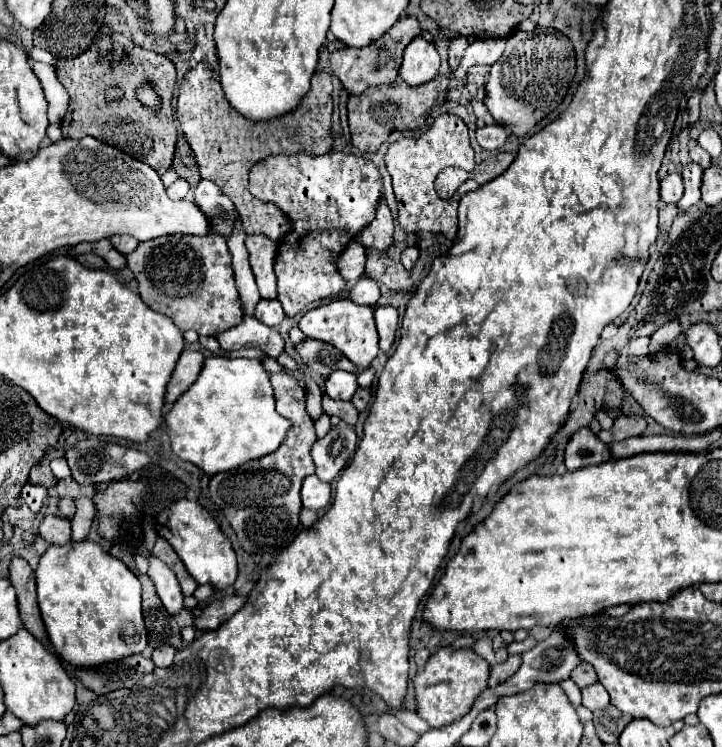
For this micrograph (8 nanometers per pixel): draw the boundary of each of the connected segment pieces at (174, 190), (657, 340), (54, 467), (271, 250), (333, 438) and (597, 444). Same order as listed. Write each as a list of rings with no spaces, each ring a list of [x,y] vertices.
[[[179,177],[173,185],[167,187],[167,195],[169,195],[171,199],[175,199],[175,201],[177,201],[177,199],[185,199],[187,193],[189,193],[189,183],[187,183],[185,179],[181,179],[181,177]]]
[[[669,321],[663,327],[659,327],[653,335],[651,335],[651,343],[649,343],[649,357],[657,355],[659,351],[663,351],[667,347],[669,341],[673,341],[677,335],[681,335],[681,325],[679,321]]]
[[[59,457],[59,459],[53,459],[49,467],[51,467],[51,471],[53,471],[53,475],[55,475],[57,479],[65,479],[65,477],[71,477],[71,469],[69,469],[67,461],[63,461],[63,457]]]
[[[247,235],[245,247],[249,251],[249,265],[253,269],[259,293],[263,299],[277,297],[277,283],[273,273],[273,261],[277,253],[277,243],[265,235]]]
[[[333,427],[323,439],[317,439],[311,449],[311,457],[315,461],[315,475],[331,483],[347,465],[351,455],[357,449],[357,435],[349,427]]]
[[[583,427],[575,431],[565,445],[565,455],[563,455],[563,465],[573,471],[581,469],[587,465],[599,465],[611,459],[611,449],[607,443],[599,441],[597,435],[589,429]]]

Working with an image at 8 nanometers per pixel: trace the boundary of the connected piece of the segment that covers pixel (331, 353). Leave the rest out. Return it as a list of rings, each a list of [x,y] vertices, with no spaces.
[[[303,339],[299,345],[295,345],[295,349],[301,355],[303,363],[319,375],[327,375],[335,369],[357,373],[357,369],[351,365],[351,361],[329,343],[323,343],[317,339]]]

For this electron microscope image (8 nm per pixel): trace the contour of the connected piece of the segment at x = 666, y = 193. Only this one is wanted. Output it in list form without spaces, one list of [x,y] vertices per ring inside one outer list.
[[[669,173],[661,181],[661,199],[665,203],[677,203],[683,195],[683,179],[677,173]]]

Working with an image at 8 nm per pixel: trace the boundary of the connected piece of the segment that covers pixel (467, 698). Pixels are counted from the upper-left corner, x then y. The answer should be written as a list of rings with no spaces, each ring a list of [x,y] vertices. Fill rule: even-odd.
[[[449,647],[439,649],[427,661],[427,665],[417,671],[413,685],[415,685],[415,701],[417,713],[431,725],[431,727],[445,727],[453,721],[459,721],[467,715],[479,697],[479,693],[487,687],[489,679],[489,663],[481,659],[473,649],[459,649],[453,651]]]

